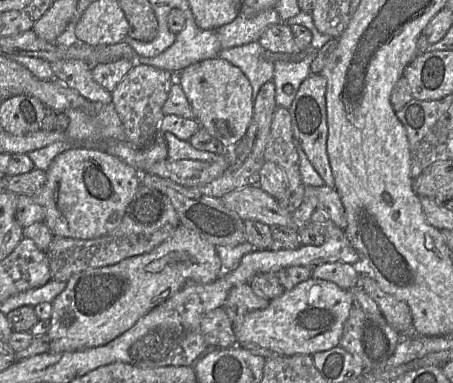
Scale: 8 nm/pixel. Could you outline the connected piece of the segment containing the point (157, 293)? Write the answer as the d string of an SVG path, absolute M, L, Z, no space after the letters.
M178 225L172 235L149 253L129 257L117 264L88 269L73 275L64 290L50 303L49 351L74 352L108 344L132 328L152 309L174 296L188 282L208 284L222 274L221 260L213 244L196 232Z

